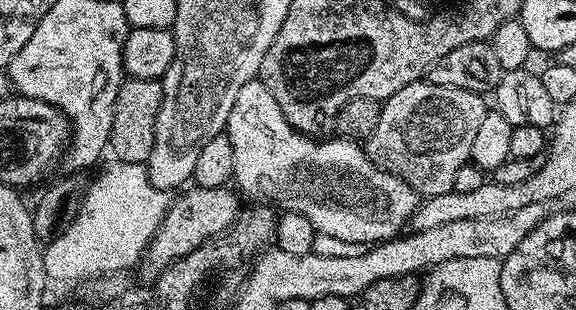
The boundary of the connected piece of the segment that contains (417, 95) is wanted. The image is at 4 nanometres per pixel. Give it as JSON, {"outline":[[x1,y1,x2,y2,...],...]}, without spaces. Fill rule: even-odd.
{"outline":[[426,82,405,86,388,100,382,101,383,109,381,118,377,118,377,130,373,130,371,137,365,141,367,156,378,168,401,177,420,197,426,198,452,191,453,178,457,170,461,170,461,166,470,161,473,137,477,135,481,118,485,118,489,111,488,101,486,104,483,100,486,99,480,93,457,90,449,86,437,86]]}

